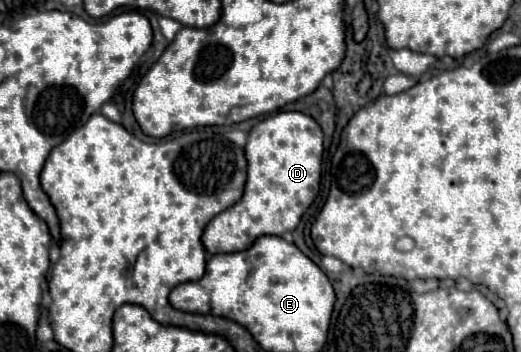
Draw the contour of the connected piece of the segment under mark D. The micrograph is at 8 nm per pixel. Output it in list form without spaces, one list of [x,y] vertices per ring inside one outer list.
[[[279,111],[259,121],[245,145],[245,157],[249,161],[245,193],[233,207],[219,213],[205,227],[203,245],[207,253],[247,251],[261,235],[293,231],[319,193],[321,155],[323,131],[313,117],[299,111]]]

